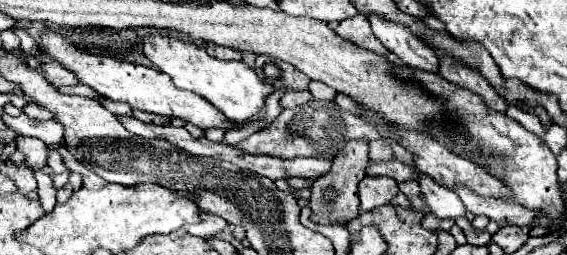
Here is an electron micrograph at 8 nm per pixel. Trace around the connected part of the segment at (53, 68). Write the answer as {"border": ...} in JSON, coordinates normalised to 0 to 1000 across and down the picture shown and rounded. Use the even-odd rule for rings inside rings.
{"border":[[[83,239],[72,255],[76,278],[83,286],[83,318],[90,318],[90,333],[97,341],[111,341],[111,333],[136,333],[139,310],[129,294],[129,278],[115,278],[111,263],[104,263],[104,247],[97,239]]]}

